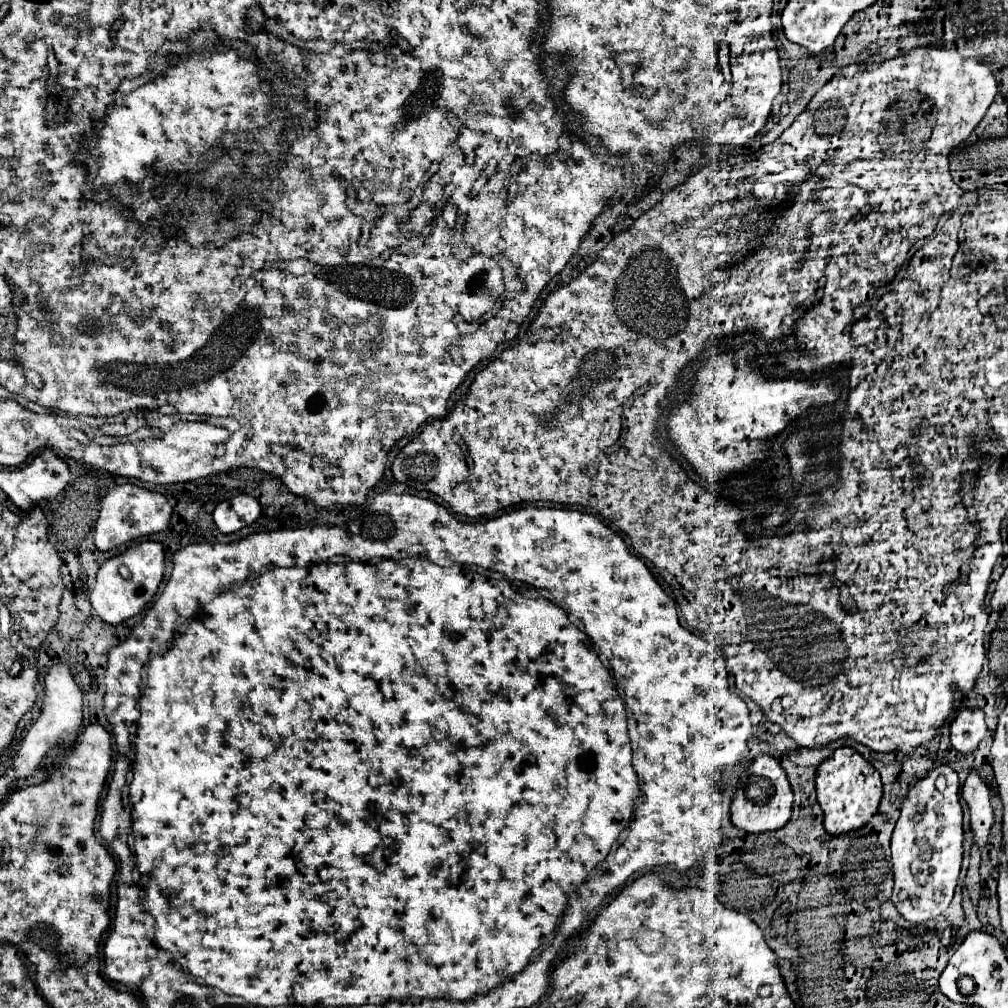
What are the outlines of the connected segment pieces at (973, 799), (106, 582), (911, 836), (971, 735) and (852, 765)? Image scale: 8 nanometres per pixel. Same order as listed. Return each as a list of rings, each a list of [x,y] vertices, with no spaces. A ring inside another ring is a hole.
[[[970,771],[962,787],[962,797],[970,811],[970,827],[974,833],[974,843],[982,849],[988,843],[988,835],[994,823],[994,813],[990,805],[990,789],[976,771]]]
[[[156,541],[138,543],[138,545],[122,551],[120,555],[108,559],[98,569],[96,587],[90,593],[90,603],[92,603],[94,611],[98,613],[98,617],[110,625],[118,625],[118,623],[138,615],[158,591],[162,577],[164,577],[164,563],[166,563],[164,547]],[[120,567],[126,567],[130,575],[124,577],[120,573]]]
[[[948,765],[932,769],[916,787],[910,789],[902,803],[900,819],[892,833],[892,871],[894,893],[892,903],[910,923],[922,923],[944,913],[952,901],[962,865],[962,807],[958,803],[958,775]]]
[[[960,709],[950,725],[950,741],[960,753],[972,753],[986,733],[988,727],[980,709]]]
[[[852,747],[836,749],[816,773],[818,803],[824,811],[824,827],[830,835],[842,835],[864,827],[876,813],[882,801],[880,773]]]

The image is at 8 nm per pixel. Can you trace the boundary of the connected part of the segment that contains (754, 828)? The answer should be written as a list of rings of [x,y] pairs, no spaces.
[[[760,755],[752,761],[746,771],[746,779],[742,781],[736,797],[732,801],[732,823],[746,833],[764,833],[782,829],[792,815],[792,789],[786,779],[780,763],[770,755]]]

